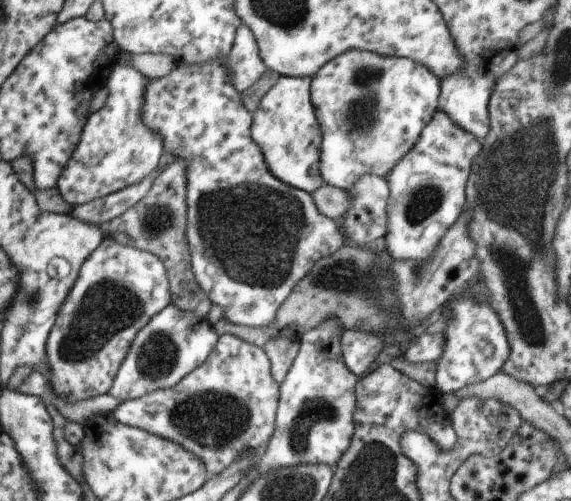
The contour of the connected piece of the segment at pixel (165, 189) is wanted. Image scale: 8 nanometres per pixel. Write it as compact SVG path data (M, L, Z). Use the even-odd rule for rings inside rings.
M175 159L155 176L142 198L121 215L102 223L99 227L103 238L109 238L122 246L149 252L164 265L169 282L170 304L187 313L205 318L211 300L196 284L193 277L189 246L185 237L187 204L185 203L185 165Z

